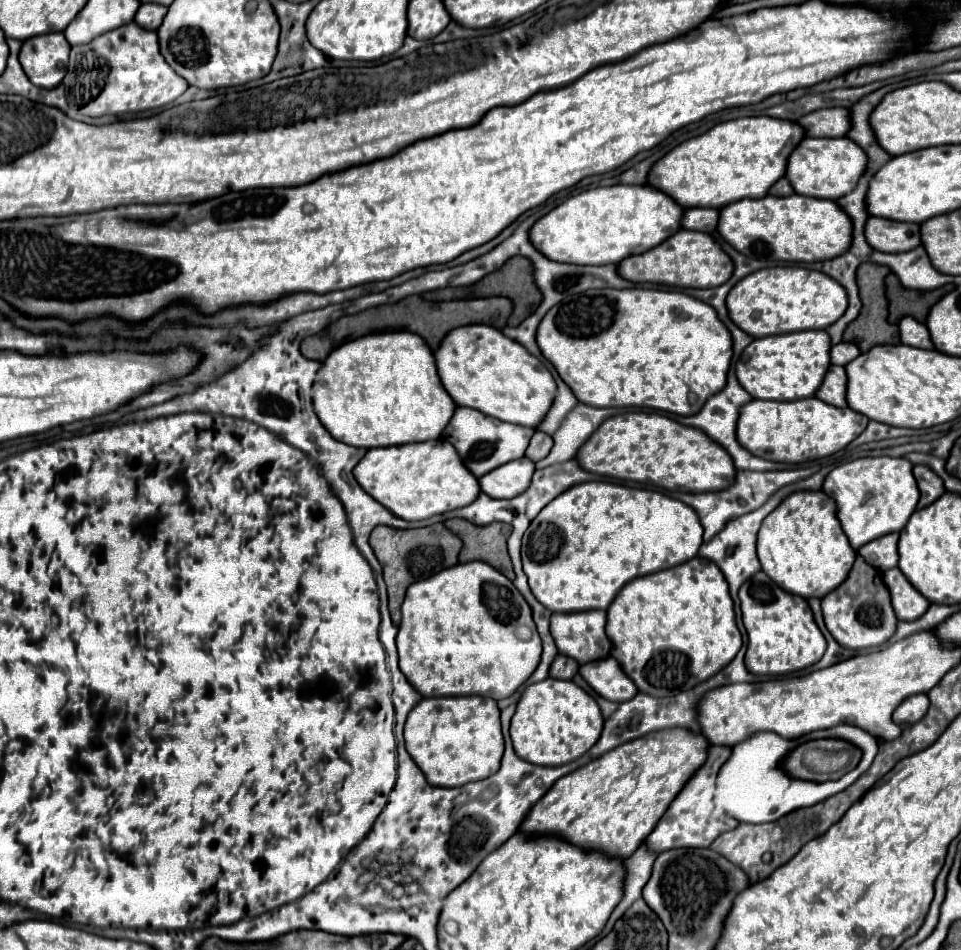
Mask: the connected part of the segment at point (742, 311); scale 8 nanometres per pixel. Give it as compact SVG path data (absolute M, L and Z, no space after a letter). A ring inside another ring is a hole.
M767 267L743 277L727 295L731 321L751 337L767 337L791 331L827 329L845 313L845 289L821 271L803 267Z

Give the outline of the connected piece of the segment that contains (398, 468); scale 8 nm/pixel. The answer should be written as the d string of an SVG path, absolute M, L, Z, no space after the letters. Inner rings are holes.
M445 439L369 449L353 469L353 475L367 495L405 521L419 521L465 507L481 493L477 477L461 465L457 451Z

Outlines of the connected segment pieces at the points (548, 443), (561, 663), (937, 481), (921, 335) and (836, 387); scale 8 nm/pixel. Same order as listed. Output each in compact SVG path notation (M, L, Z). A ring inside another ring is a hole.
M535 431L535 435L531 437L531 443L525 451L525 457L529 457L533 463L547 457L549 449L553 447L553 439L547 435L547 433L541 433L541 431Z
M557 655L555 661L551 663L551 677L553 679L573 679L577 669L579 669L577 661L573 661L571 657L565 657L565 655Z
M917 465L913 469L913 473L915 473L915 479L919 483L919 491L921 491L921 499L919 499L917 509L927 507L929 503L937 501L945 493L943 479L933 469L929 469L927 465Z
M903 317L899 321L899 335L901 335L901 343L909 345L909 347L921 347L921 349L933 349L929 331L923 323L915 321L913 317Z
M829 367L821 387L815 393L815 397L825 401L825 403L829 403L829 405L845 407L847 405L847 401L845 401L845 387L847 387L845 369L843 367Z

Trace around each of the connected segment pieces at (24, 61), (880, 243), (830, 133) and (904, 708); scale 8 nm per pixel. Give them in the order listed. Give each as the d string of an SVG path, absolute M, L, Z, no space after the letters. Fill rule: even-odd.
M61 31L35 35L23 41L19 51L19 63L23 65L23 71L29 81L33 81L33 85L53 89L65 77L69 49L71 47Z
M869 217L865 223L867 243L881 253L903 253L921 245L919 225Z
M819 109L803 115L797 123L805 129L807 137L845 137L845 129L849 129L845 109Z
M913 695L913 697L907 697L893 713L893 721L897 725L913 725L917 721L921 721L925 717L929 709L929 699L927 695Z

